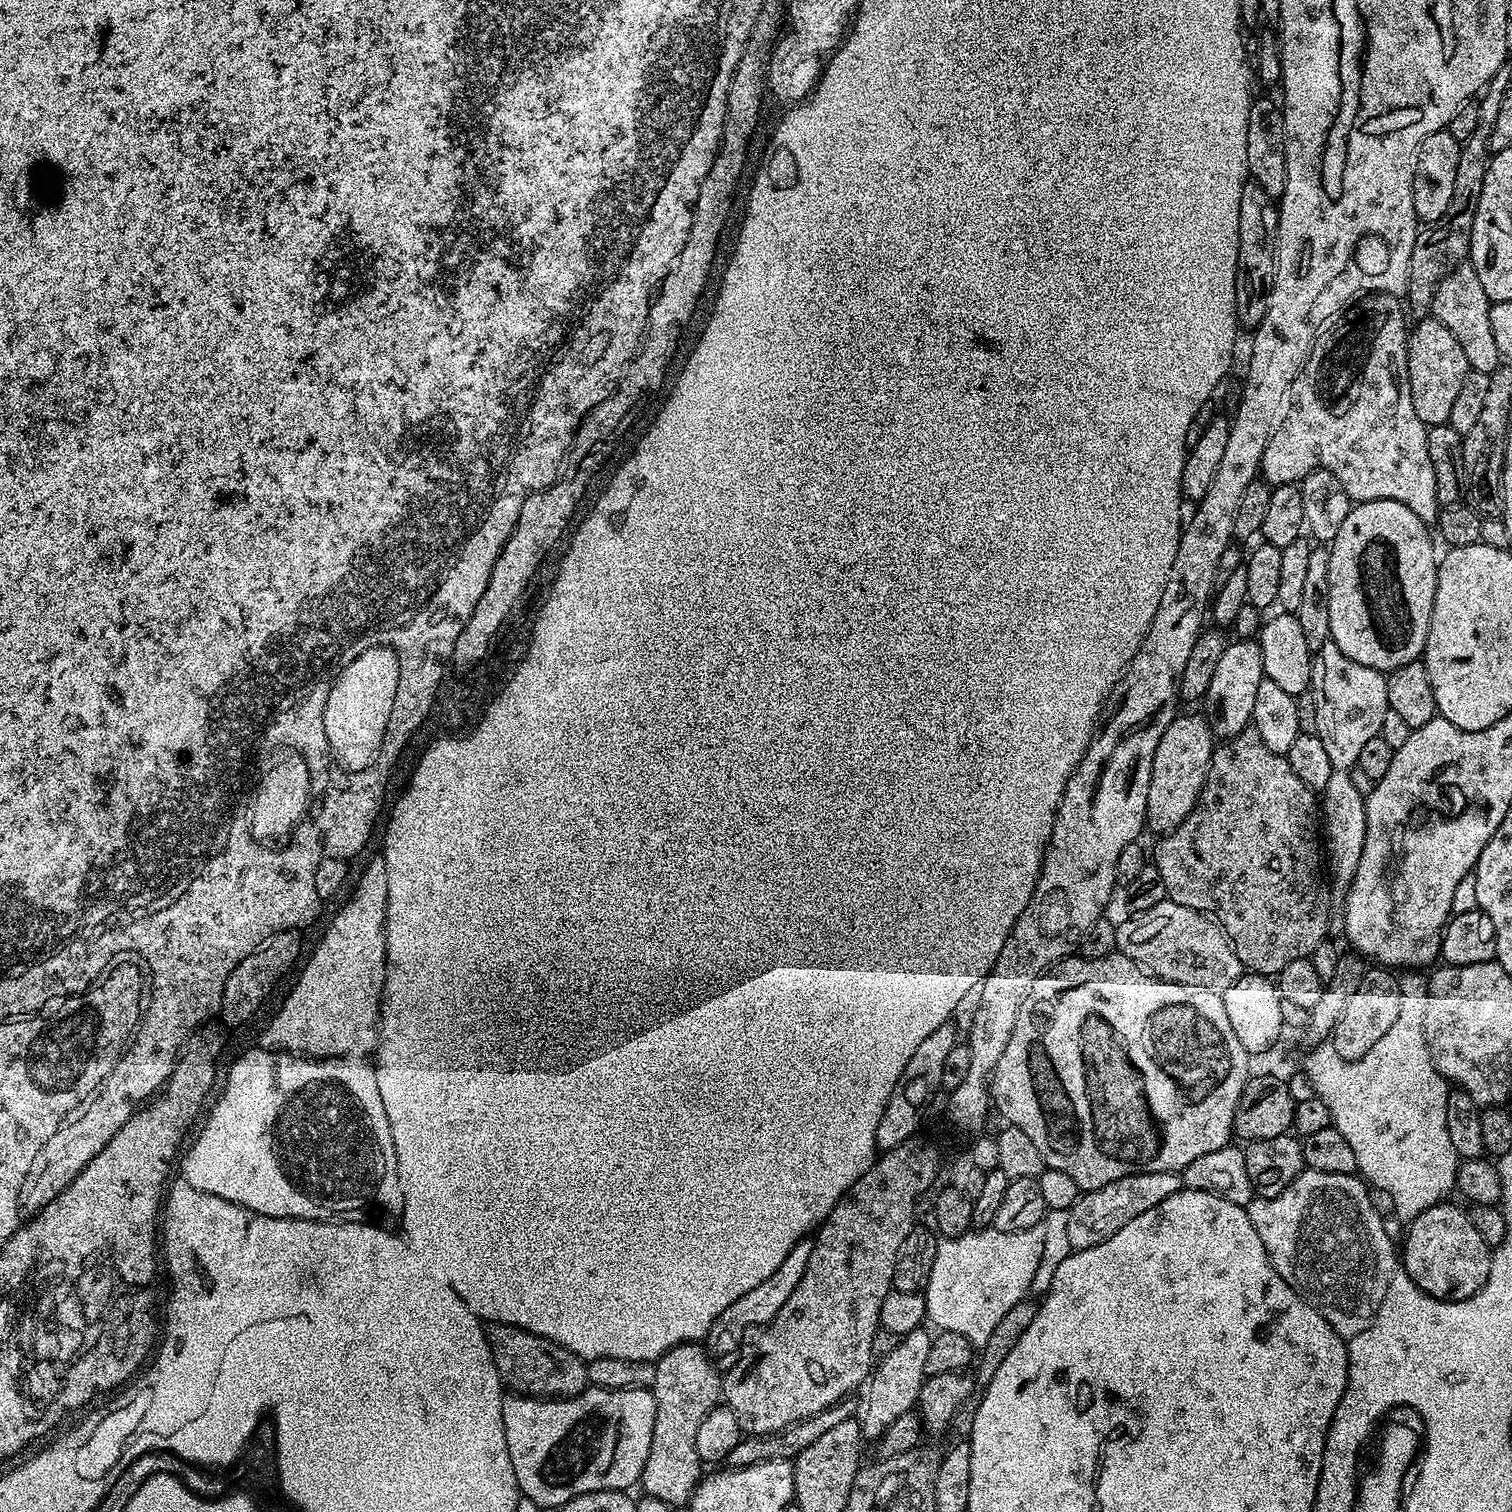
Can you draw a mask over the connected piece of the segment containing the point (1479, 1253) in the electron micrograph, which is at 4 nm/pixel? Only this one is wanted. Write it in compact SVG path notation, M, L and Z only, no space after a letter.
M1441 1202L1430 1206L1418 1218L1414 1218L1407 1225L1408 1233L1404 1236L1402 1244L1402 1268L1410 1279L1417 1284L1423 1292L1439 1300L1465 1300L1470 1298L1486 1282L1492 1265L1492 1252L1490 1244L1484 1241L1482 1233L1476 1229L1476 1224L1460 1208L1455 1208L1452 1202Z

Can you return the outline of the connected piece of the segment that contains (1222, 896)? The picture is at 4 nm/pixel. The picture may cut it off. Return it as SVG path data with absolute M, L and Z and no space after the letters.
M1249 726L1238 735L1227 737L1223 742L1215 745L1210 770L1206 774L1206 782L1202 786L1202 794L1194 810L1172 833L1161 835L1157 840L1160 841L1156 844L1154 863L1162 878L1162 886L1166 886L1167 899L1178 902L1182 906L1190 906L1195 912L1211 914L1216 923L1224 929L1228 939L1232 941L1232 949L1236 951L1241 965L1249 973L1275 977L1286 966L1290 966L1290 962L1309 959L1318 942L1322 942L1329 935L1328 888L1330 892L1330 884L1322 867L1322 816L1318 811L1317 793L1308 788L1306 782L1298 778L1298 774L1294 774L1287 756L1274 754L1274 750L1266 747L1266 742L1262 742L1255 728Z

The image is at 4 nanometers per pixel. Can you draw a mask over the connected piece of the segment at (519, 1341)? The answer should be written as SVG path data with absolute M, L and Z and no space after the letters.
M489 1323L486 1331L494 1366L501 1381L507 1387L509 1384L513 1393L537 1398L563 1398L576 1396L582 1390L582 1361L578 1354L509 1324Z

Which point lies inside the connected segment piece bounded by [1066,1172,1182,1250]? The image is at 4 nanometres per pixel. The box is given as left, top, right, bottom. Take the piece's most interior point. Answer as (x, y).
(1096, 1215)

